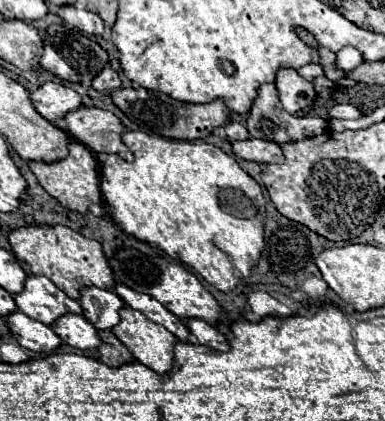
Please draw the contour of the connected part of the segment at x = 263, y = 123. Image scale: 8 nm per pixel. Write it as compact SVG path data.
M271 83L259 87L259 95L249 111L245 125L253 139L273 141L277 145L299 141L311 135L321 135L327 129L325 119L295 117L285 113L277 97L277 87Z

